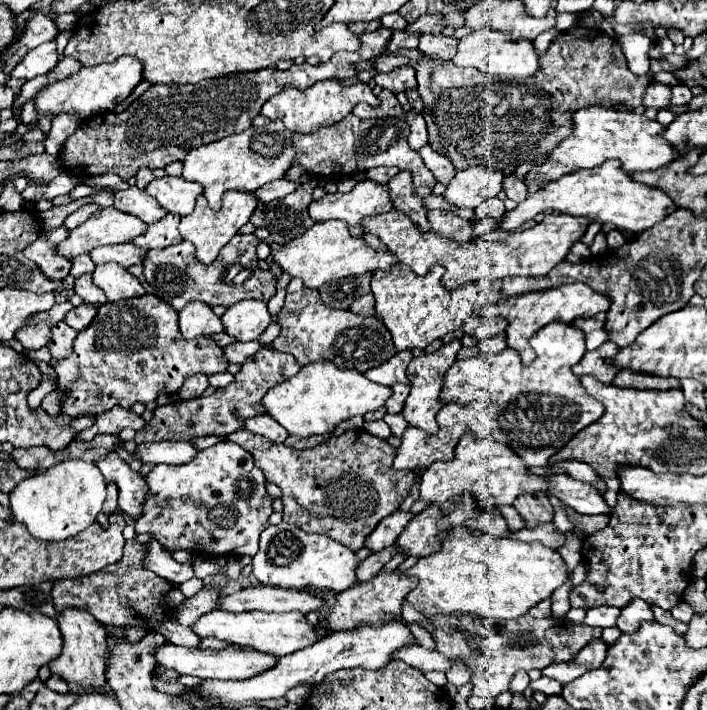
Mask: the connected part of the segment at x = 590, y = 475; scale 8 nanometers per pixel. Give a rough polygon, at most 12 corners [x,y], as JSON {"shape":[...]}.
{"shape":[[565,461],[561,467],[575,481],[601,481],[585,461]]}

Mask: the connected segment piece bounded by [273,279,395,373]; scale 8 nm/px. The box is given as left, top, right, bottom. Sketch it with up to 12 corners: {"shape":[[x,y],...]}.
{"shape":[[287,285],[277,351],[299,365],[377,367],[395,355],[381,321]]}

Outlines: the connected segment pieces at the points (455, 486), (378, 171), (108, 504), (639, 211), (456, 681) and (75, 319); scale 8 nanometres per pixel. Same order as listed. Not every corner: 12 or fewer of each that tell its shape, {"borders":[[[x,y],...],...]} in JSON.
{"borders":[[[465,433],[425,469],[421,501],[443,513],[469,493],[479,509],[546,492],[553,523],[575,528],[548,480],[505,445]],[[375,167],[365,179],[385,185],[399,169]],[[107,485],[107,499],[97,517],[101,527],[117,511],[117,485]],[[617,161],[543,185],[495,231],[563,213],[641,233],[677,209]],[[453,661],[447,681],[455,687],[469,683],[471,671]],[[83,303],[65,315],[65,323],[75,331],[93,321],[97,307]]]}

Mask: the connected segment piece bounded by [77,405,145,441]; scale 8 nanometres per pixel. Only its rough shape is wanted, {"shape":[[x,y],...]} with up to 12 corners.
{"shape":[[121,405],[93,417],[93,425],[77,435],[91,441],[99,433],[119,435],[141,429],[143,419]]}

